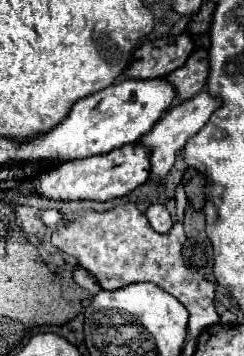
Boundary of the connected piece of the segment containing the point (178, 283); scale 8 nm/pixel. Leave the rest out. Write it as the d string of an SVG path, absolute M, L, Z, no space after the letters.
M132 202L118 204L106 212L90 210L80 214L80 218L64 218L64 224L52 232L52 244L64 254L74 256L80 268L90 272L102 290L118 290L134 282L152 282L172 294L190 314L190 338L198 338L204 328L218 324L220 316L214 310L214 284L198 272L192 272L182 260L184 242L186 234L182 224L174 224L172 234L158 234Z

